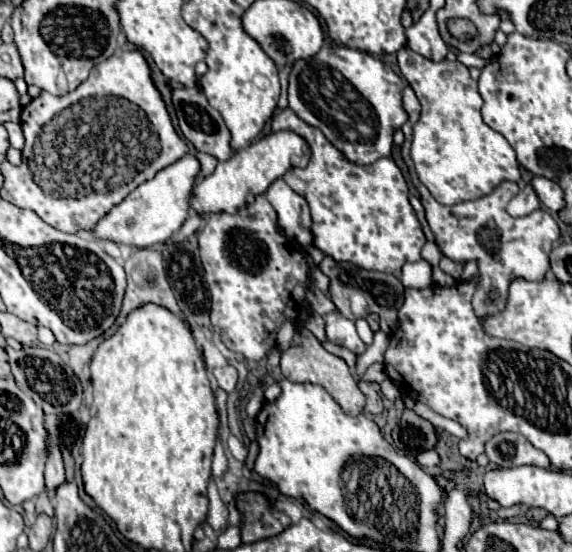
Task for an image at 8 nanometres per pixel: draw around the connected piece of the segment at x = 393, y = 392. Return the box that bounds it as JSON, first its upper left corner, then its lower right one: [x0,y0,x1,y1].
[380,378,400,401]

